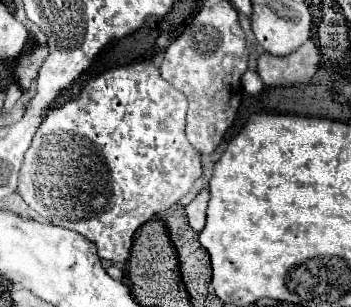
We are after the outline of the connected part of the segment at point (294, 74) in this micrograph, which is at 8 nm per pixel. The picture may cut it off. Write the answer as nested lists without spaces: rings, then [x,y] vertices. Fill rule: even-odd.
[[[309,39],[303,43],[293,55],[277,57],[269,53],[261,53],[257,59],[257,73],[267,87],[277,85],[293,85],[307,83],[319,65],[319,51],[315,43]]]

